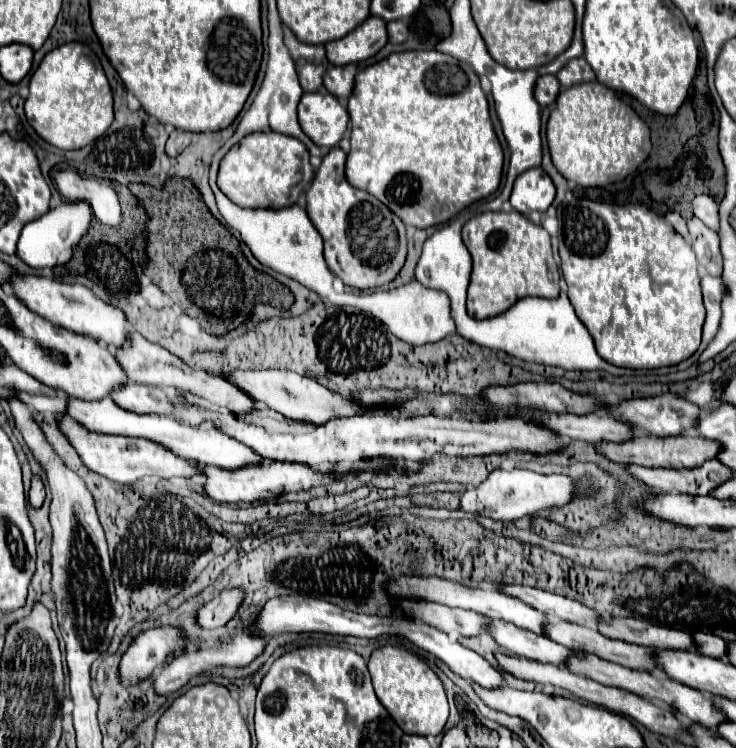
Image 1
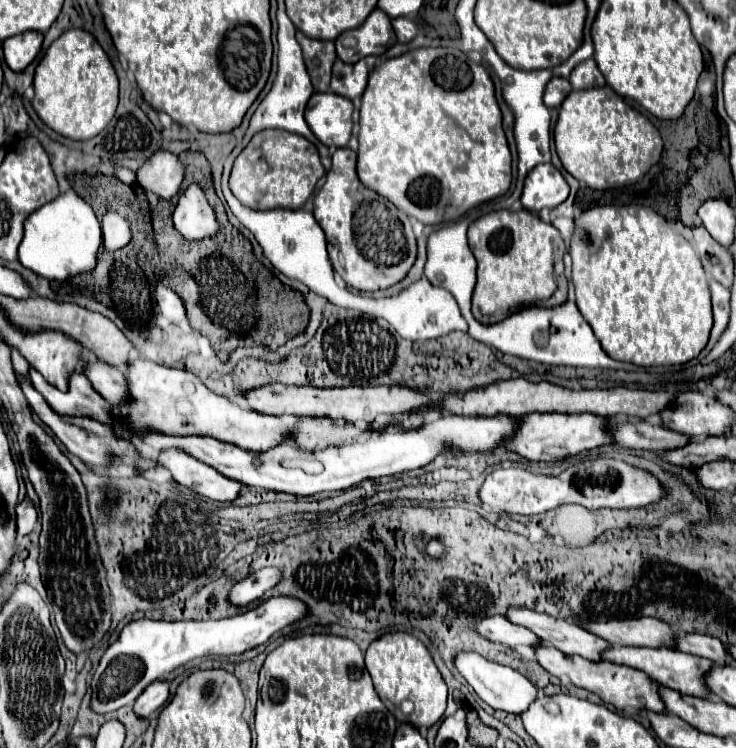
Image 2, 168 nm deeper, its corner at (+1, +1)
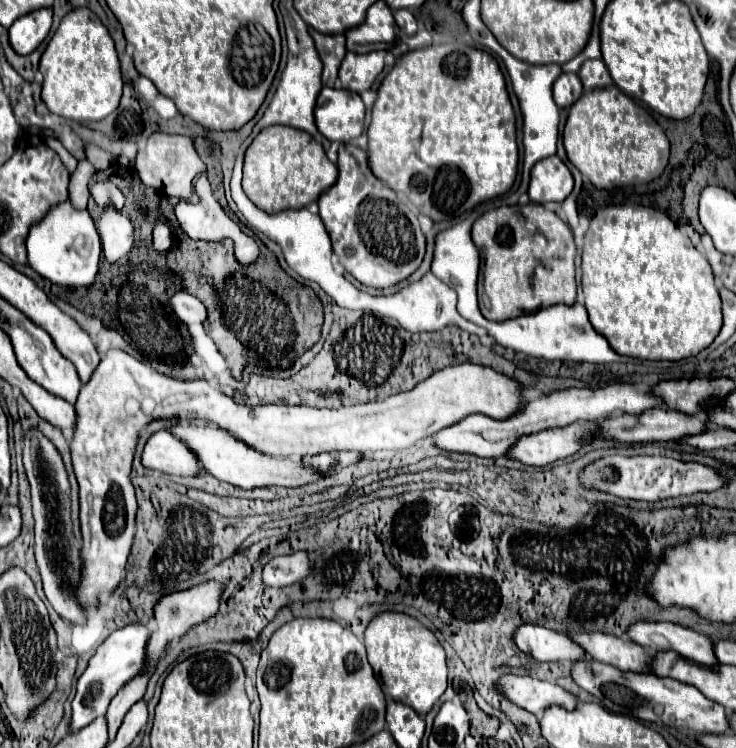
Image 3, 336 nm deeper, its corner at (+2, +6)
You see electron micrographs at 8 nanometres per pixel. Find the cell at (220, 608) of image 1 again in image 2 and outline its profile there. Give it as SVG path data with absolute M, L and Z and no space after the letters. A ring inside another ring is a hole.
M263 567L255 573L251 573L247 579L235 583L231 587L231 603L233 605L247 605L251 601L257 601L263 597L263 593L271 587L275 587L281 581L281 569L279 567Z

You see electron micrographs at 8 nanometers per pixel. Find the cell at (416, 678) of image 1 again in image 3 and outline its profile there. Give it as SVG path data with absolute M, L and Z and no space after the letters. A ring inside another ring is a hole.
M396 612L378 614L366 628L366 652L370 666L382 680L382 690L386 698L402 702L414 708L420 716L424 716L444 694L446 690L444 648L440 646L436 636L418 620Z

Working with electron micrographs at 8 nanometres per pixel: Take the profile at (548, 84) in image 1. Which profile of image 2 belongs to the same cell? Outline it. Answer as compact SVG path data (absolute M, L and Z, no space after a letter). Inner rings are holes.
M553 77L549 83L547 83L547 89L545 89L545 105L549 109L555 109L555 107L561 107L563 99L571 93L571 83L569 79L563 79L563 77Z

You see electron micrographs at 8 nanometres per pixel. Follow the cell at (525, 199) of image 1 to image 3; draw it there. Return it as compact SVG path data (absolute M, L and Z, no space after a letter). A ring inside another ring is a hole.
M558 156L540 160L530 174L528 196L532 202L562 202L572 192L574 180L566 164Z

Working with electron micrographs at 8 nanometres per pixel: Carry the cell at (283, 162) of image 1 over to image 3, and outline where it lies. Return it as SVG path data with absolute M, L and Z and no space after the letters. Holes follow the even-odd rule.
M273 125L264 128L244 154L242 188L246 196L264 212L280 212L288 208L304 208L328 190L338 176L338 168L326 158L322 144L308 132L290 126Z

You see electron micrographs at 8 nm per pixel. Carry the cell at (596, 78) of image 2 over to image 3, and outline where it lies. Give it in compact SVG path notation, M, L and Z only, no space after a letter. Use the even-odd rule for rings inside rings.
M586 60L578 72L584 92L594 90L594 88L604 88L612 84L612 78L608 76L608 68L602 60Z

